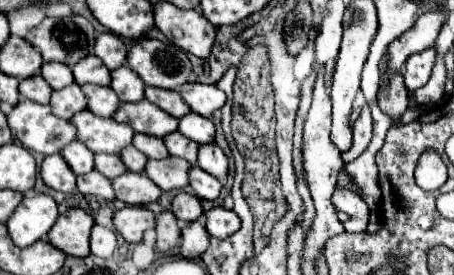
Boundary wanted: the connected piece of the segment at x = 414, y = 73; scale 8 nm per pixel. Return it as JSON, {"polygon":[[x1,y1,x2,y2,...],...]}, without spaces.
{"polygon":[[426,48,426,50,418,52,418,54,412,54,406,60,404,82,409,96,409,108,419,108,419,105,413,99,413,92,428,82,434,60,436,60,436,48]]}

